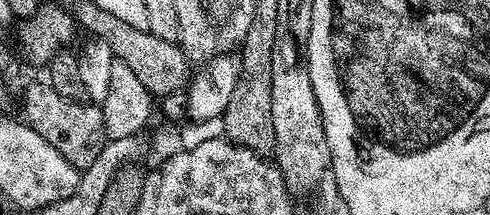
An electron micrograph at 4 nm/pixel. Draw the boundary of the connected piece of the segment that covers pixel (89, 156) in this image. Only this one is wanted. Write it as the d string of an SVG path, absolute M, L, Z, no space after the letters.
M45 80L33 82L29 87L26 85L24 92L23 118L27 125L35 132L39 132L39 136L43 136L43 140L47 140L47 144L51 144L51 148L59 151L72 166L84 168L91 165L107 141L100 105L89 106L88 101L67 100L67 96L59 96L59 92L55 92L55 88Z

